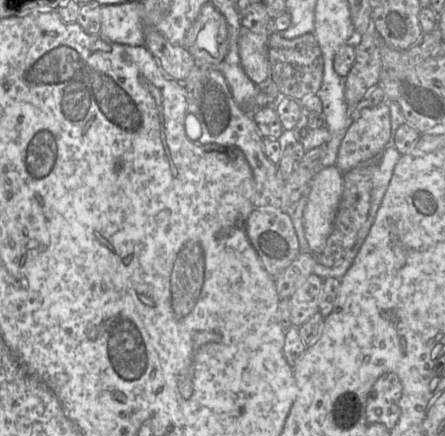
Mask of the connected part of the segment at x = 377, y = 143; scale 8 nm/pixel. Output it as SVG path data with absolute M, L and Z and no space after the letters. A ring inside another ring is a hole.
M387 102L363 109L360 116L353 120L338 149L335 166L342 172L352 170L360 163L372 158L380 158L385 148L392 142L390 111Z

